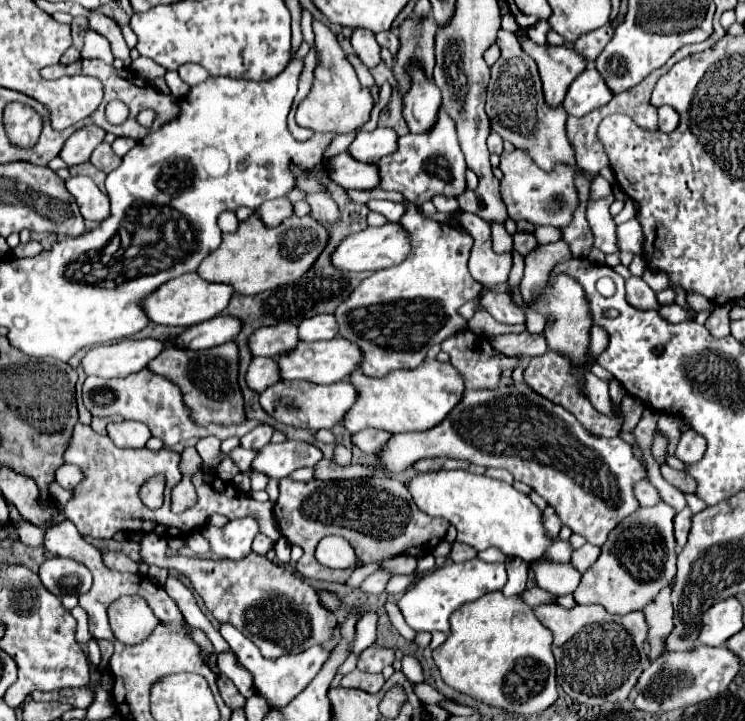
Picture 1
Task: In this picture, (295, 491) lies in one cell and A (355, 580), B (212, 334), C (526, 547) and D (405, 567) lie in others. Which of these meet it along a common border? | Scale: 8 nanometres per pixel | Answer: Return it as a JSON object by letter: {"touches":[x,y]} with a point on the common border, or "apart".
{"A":{"touches":[372,561]},"B":"apart","C":{"touches":[423,510]},"D":{"touches":[402,554]}}

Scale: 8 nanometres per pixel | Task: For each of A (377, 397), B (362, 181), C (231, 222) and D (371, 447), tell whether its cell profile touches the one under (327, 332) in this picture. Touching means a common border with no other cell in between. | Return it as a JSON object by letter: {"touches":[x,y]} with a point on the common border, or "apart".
{"A":"apart","B":"apart","C":"apart","D":"apart"}

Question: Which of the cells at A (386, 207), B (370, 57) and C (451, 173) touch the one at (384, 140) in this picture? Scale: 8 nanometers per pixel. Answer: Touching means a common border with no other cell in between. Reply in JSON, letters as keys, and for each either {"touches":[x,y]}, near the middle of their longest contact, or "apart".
{"A":"apart","B":"apart","C":{"touches":[391,152]}}

